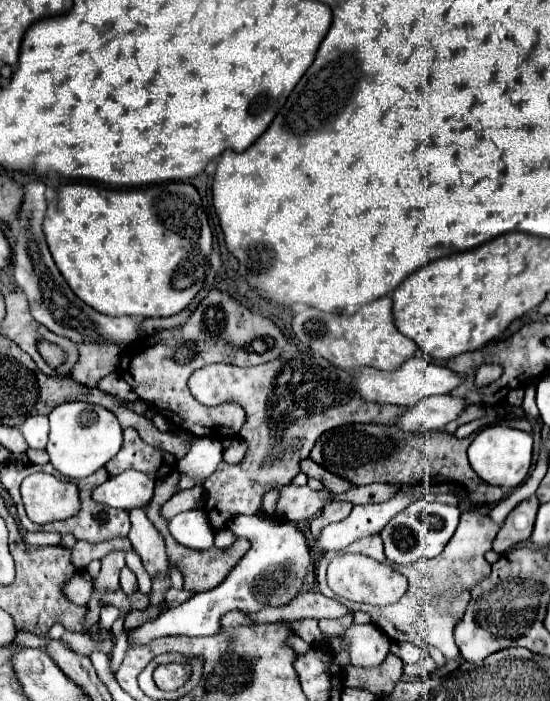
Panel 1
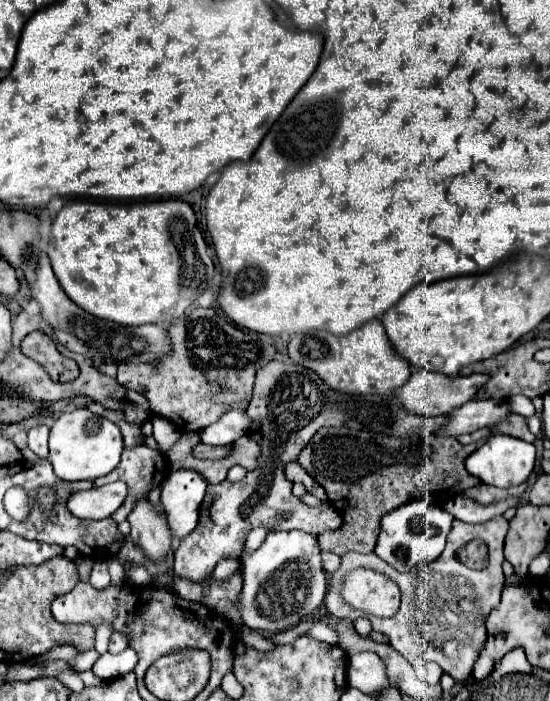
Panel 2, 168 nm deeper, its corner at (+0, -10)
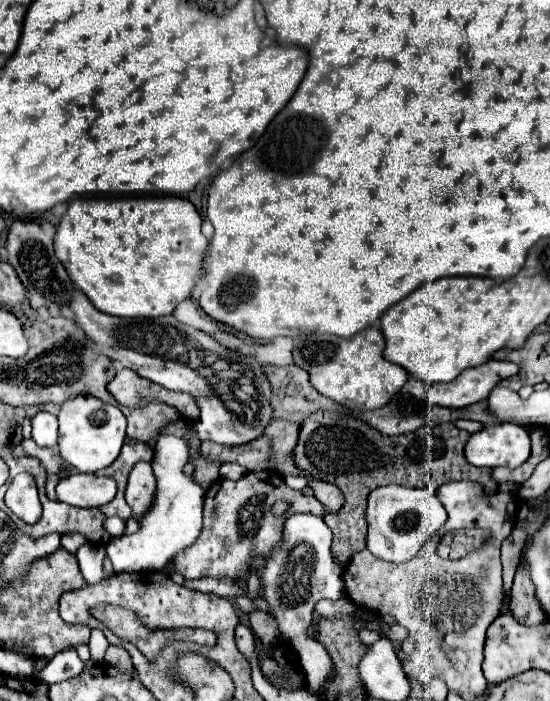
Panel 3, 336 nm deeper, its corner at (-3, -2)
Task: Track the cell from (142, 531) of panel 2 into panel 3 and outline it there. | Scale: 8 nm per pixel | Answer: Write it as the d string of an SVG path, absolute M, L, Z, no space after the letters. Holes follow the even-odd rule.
M137 464L137 468L133 468L129 474L125 498L133 508L135 520L141 520L149 512L149 506L155 500L155 476L151 464Z

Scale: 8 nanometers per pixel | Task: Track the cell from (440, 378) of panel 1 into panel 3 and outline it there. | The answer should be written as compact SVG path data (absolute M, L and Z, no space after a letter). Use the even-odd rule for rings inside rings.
M489 360L489 362L481 364L481 366L467 368L453 382L429 384L427 386L427 396L437 406L465 408L469 404L485 400L487 394L493 390L493 386L499 380L509 378L513 374L517 374L517 366L513 362Z

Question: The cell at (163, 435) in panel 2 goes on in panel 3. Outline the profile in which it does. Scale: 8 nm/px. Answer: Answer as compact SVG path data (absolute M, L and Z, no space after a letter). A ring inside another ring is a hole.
M161 434L155 444L153 472L157 478L155 504L139 522L139 532L131 536L111 538L107 544L107 556L113 562L115 572L159 572L169 560L193 544L201 532L201 510L206 491L195 482L193 476L183 474L183 466L189 460L189 448L183 438L175 434Z

